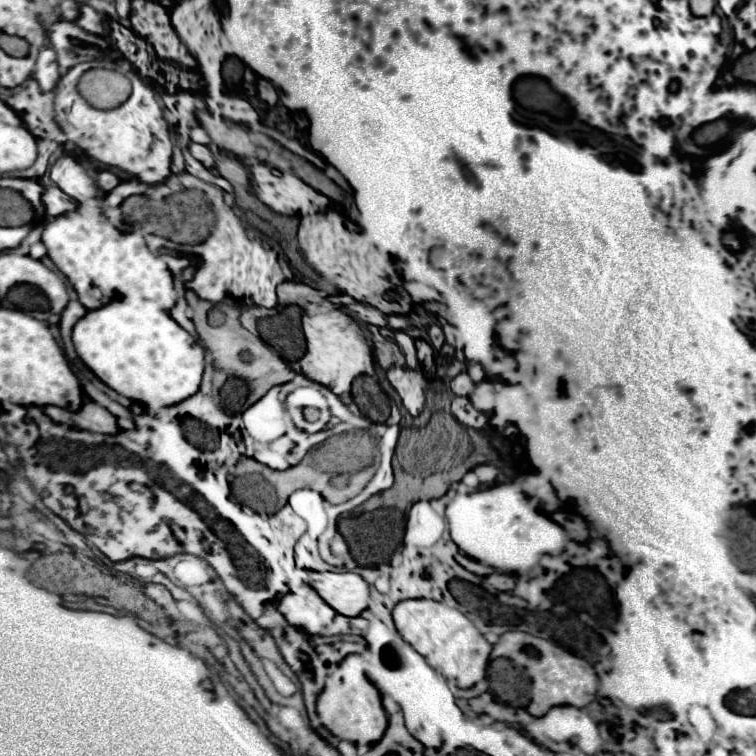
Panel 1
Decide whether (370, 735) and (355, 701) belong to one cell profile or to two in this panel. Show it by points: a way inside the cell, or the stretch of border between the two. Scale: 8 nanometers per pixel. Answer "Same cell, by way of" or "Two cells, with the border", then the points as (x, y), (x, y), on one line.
Same cell, by way of (365, 718)

